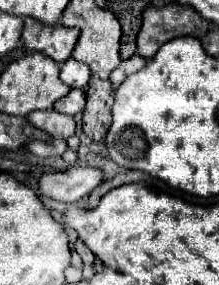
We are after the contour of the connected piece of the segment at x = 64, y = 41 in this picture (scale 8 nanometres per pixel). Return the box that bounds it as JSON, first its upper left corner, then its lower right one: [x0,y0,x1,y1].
[21,18,79,62]

